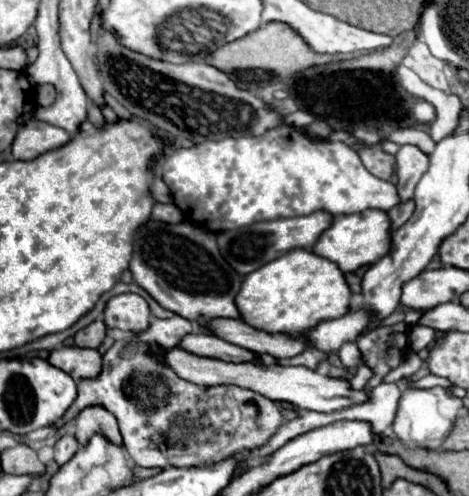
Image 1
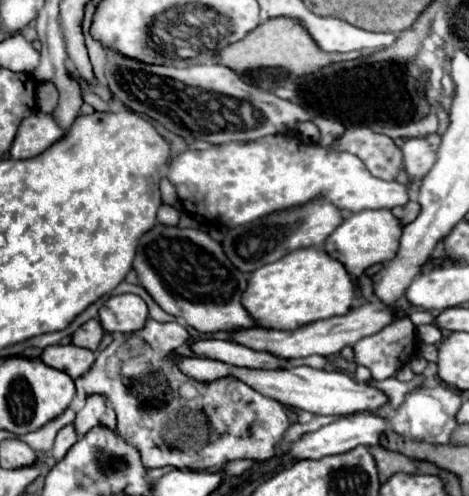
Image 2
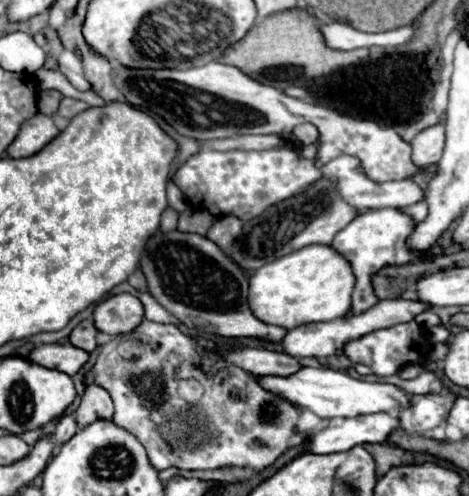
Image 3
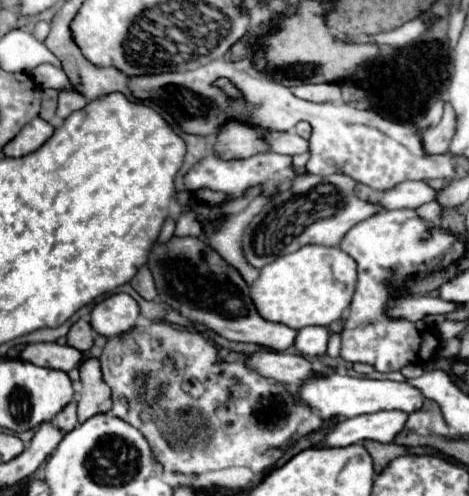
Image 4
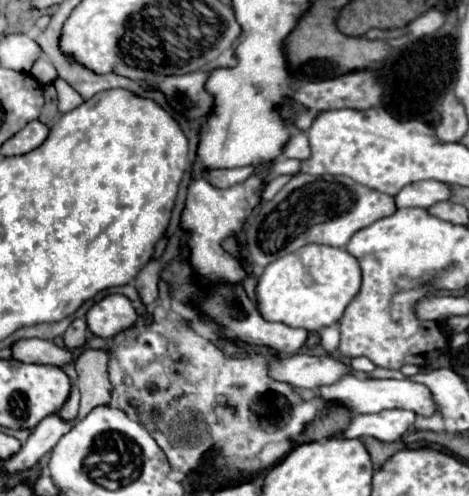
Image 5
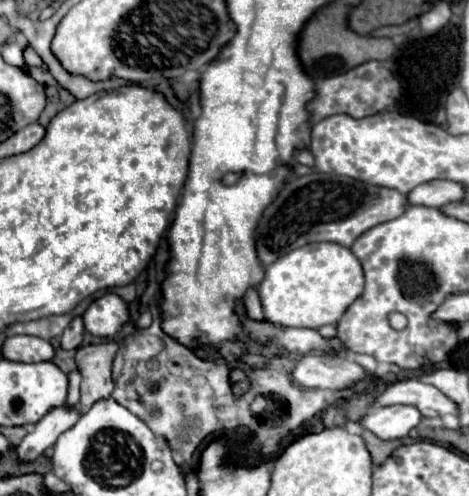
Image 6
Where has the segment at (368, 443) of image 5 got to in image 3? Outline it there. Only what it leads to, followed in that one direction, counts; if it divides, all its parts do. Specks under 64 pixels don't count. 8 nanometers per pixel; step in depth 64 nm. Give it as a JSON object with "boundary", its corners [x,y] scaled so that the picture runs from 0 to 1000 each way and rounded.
{"boundary":[[[780,895],[776,903],[793,915],[793,923],[802,931],[802,956],[806,960],[819,960],[840,940],[883,935],[878,915],[857,907],[857,903],[840,903],[840,899],[827,899],[827,895]]]}

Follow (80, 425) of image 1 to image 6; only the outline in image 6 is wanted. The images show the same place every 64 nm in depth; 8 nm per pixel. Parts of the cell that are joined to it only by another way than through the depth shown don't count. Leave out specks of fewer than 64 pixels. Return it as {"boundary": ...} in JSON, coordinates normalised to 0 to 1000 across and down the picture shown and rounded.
{"boundary":[[[247,690],[230,694],[196,694],[196,698],[175,698],[162,710],[162,738],[175,758],[171,774],[171,835],[188,831],[188,823],[217,802],[235,802],[243,786],[243,770],[235,758],[239,746],[239,726],[252,710]]]}

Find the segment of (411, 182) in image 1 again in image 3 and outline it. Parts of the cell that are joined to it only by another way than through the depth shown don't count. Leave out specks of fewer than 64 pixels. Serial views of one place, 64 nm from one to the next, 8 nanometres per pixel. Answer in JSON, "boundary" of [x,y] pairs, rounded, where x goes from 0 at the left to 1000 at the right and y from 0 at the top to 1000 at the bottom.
{"boundary":[[[947,250],[938,254],[917,254],[908,262],[900,262],[896,270],[887,270],[874,282],[878,294],[878,331],[887,331],[887,339],[913,339],[921,331],[930,331],[942,315],[942,298],[947,298]]]}

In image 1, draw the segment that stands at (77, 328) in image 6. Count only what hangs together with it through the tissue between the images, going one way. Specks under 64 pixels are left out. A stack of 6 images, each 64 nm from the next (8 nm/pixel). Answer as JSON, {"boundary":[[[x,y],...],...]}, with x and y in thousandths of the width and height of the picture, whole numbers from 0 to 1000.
{"boundary":[[[200,645],[192,657],[162,669],[158,690],[171,702],[209,702],[226,677],[226,653],[217,645]]]}

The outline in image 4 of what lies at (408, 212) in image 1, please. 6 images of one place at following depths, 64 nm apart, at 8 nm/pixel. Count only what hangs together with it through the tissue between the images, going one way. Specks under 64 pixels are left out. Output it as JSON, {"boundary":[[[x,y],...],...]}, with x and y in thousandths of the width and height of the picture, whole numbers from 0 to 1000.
{"boundary":[[[925,407],[900,411],[896,419],[887,419],[887,427],[891,427],[891,435],[896,435],[900,444],[908,444],[908,448],[925,448],[925,444],[942,431],[938,415],[934,415],[934,411],[925,411]]]}

